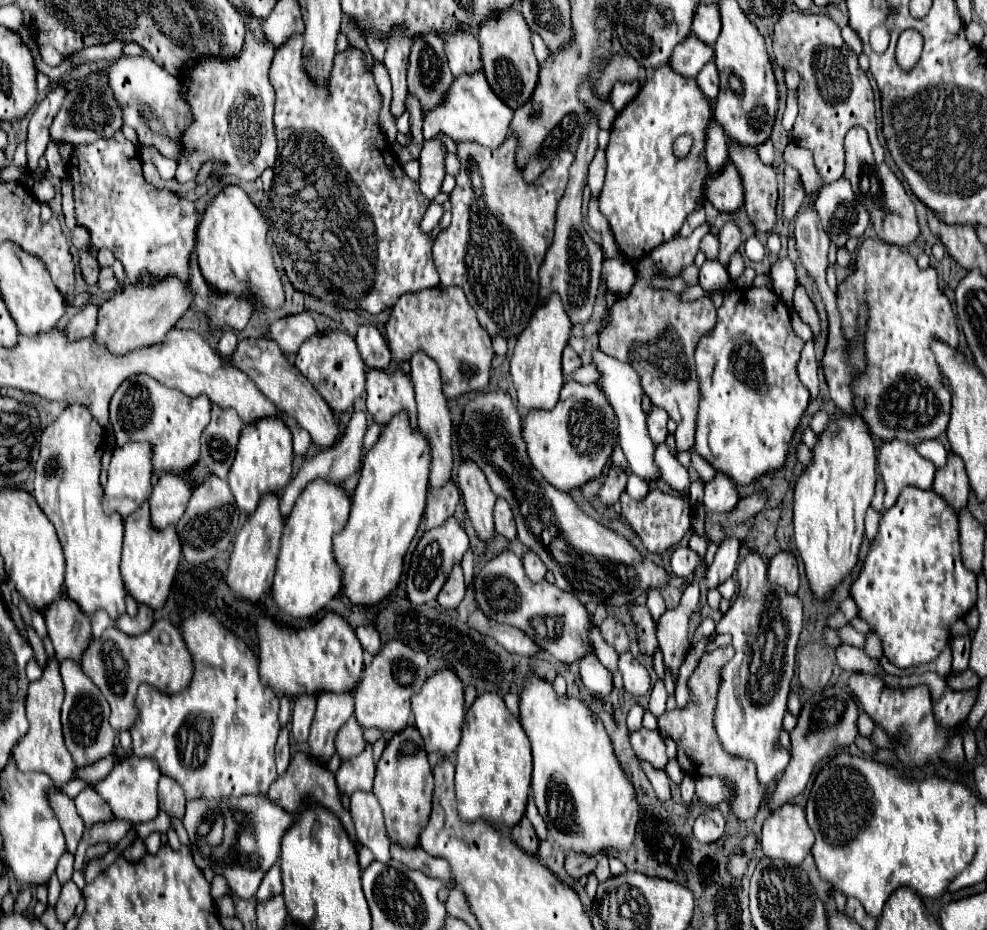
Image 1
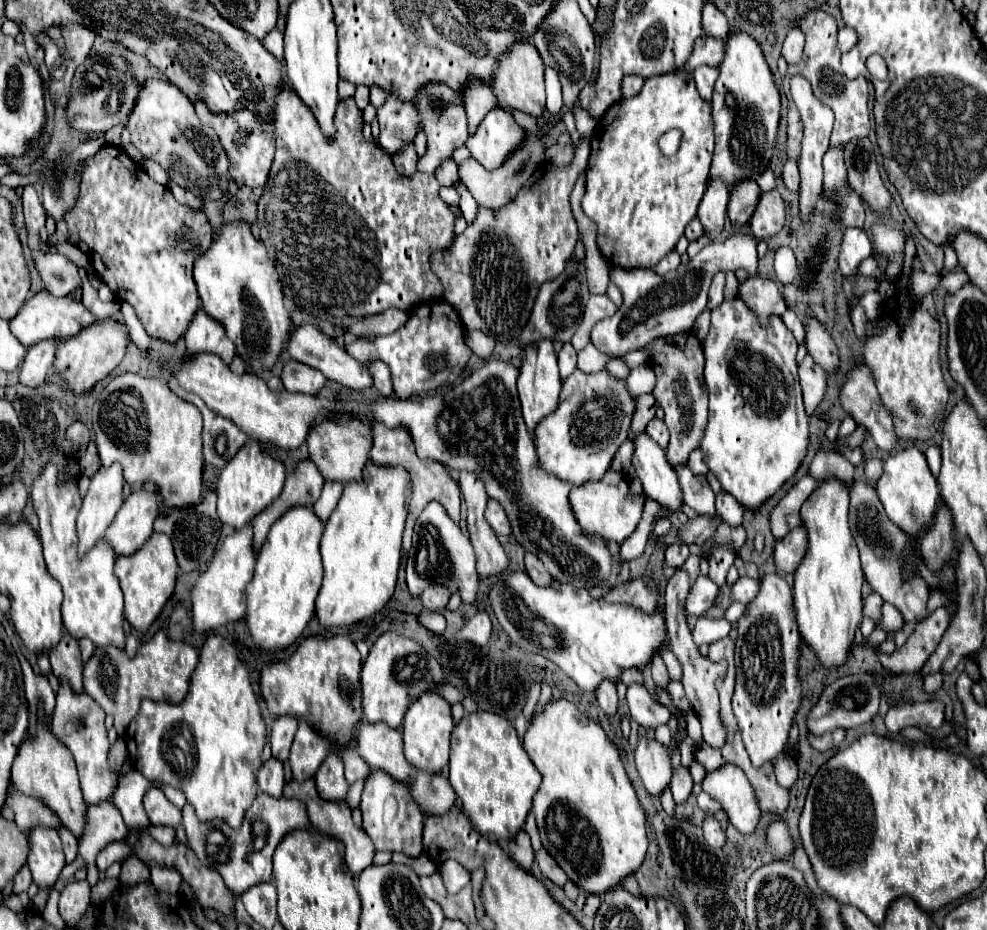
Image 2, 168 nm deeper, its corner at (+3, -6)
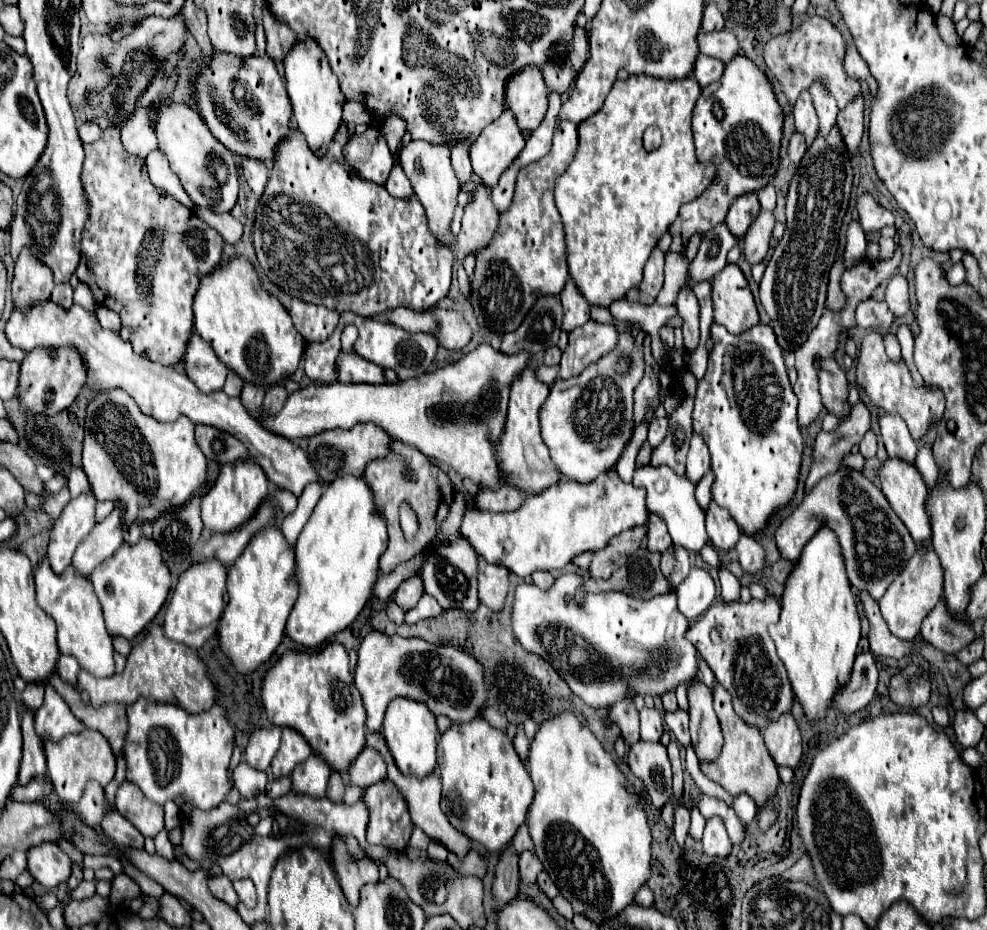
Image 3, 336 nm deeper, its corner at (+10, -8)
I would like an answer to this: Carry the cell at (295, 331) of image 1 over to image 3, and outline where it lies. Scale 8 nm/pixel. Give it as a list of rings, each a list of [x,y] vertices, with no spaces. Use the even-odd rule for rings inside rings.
[[[347,325],[342,337],[345,337],[345,348],[337,358],[335,364],[335,372],[337,372],[337,382],[343,384],[359,384],[359,382],[367,382],[367,384],[383,384],[383,368],[357,356],[353,352],[353,344],[358,337],[358,331],[353,325]]]

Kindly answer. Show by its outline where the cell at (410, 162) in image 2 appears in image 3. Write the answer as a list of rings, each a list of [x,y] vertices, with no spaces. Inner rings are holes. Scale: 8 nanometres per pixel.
[[[397,162],[397,164],[393,166],[393,170],[391,170],[391,174],[389,174],[387,182],[385,182],[385,188],[387,188],[389,194],[393,194],[393,196],[397,196],[397,198],[407,198],[409,194],[413,194],[411,182],[409,182],[409,178],[407,178],[401,162]]]

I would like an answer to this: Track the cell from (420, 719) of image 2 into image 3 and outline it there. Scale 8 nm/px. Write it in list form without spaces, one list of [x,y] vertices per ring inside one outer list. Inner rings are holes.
[[[393,698],[389,702],[389,708],[383,720],[383,736],[401,772],[423,778],[423,776],[429,776],[437,766],[435,750],[437,750],[439,730],[437,730],[435,714],[423,702],[409,700],[409,698]]]

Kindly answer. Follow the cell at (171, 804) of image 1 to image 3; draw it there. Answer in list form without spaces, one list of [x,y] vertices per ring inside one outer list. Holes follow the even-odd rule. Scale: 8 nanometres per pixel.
[[[129,780],[121,784],[115,796],[115,806],[117,812],[125,816],[137,830],[141,830],[143,836],[157,836],[161,830],[165,830],[163,806],[147,800],[143,792]]]

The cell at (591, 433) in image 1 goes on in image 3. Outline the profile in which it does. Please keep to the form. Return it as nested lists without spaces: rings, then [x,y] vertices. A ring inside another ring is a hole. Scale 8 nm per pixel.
[[[631,332],[621,334],[619,342],[615,352],[591,364],[579,376],[557,380],[539,410],[541,436],[549,448],[553,464],[565,478],[579,484],[591,484],[601,472],[613,468],[631,438],[633,392],[645,374],[645,360],[643,352],[635,350]],[[627,350],[631,350],[629,370],[627,374],[619,374],[617,364],[621,356],[627,356]]]

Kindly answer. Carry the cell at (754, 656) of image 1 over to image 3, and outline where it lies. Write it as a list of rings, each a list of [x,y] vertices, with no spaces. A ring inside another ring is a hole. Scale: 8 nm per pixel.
[[[767,592],[763,600],[753,598],[747,604],[715,604],[691,628],[691,632],[687,630],[687,640],[701,652],[719,684],[731,694],[737,716],[757,730],[765,730],[769,722],[779,720],[783,714],[791,712],[793,706],[793,690],[787,678],[787,670],[781,658],[777,656],[777,648],[769,636],[769,626],[779,620],[779,612],[779,598]],[[711,626],[715,626],[721,632],[721,644],[713,644],[709,640]],[[701,634],[705,642],[701,642]]]

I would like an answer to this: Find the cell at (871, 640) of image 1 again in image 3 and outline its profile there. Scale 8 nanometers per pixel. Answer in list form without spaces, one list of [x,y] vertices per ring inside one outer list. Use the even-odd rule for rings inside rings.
[[[919,546],[919,552],[913,558],[913,562],[909,562],[909,568],[905,568],[905,572],[901,572],[901,576],[897,576],[897,580],[893,580],[893,584],[887,588],[885,596],[881,598],[881,602],[879,602],[881,614],[893,634],[903,640],[907,640],[907,638],[911,640],[919,634],[923,620],[935,608],[941,594],[943,594],[943,572],[941,572],[939,558],[933,550],[925,552]]]

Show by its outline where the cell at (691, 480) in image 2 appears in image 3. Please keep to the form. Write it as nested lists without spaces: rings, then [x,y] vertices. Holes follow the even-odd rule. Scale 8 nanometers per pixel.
[[[741,532],[741,538],[739,538],[735,550],[737,550],[737,554],[739,554],[739,562],[741,562],[741,566],[743,566],[745,572],[755,574],[759,568],[765,566],[763,548],[755,542],[753,536]]]

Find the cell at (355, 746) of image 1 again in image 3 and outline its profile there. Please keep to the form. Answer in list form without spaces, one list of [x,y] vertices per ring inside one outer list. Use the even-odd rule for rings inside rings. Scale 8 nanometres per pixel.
[[[371,732],[367,734],[367,748],[373,748],[373,750],[377,750],[377,752],[381,754],[383,762],[387,764],[387,778],[389,778],[389,780],[399,788],[399,792],[403,794],[403,798],[405,798],[405,802],[407,802],[407,806],[409,806],[409,814],[411,814],[413,824],[419,826],[431,840],[443,844],[445,848],[449,848],[449,852],[457,854],[457,858],[463,858],[463,856],[469,852],[471,842],[469,842],[469,838],[467,838],[465,834],[457,832],[457,830],[449,824],[447,816],[441,812],[441,806],[439,806],[439,802],[441,802],[441,778],[439,778],[439,772],[435,770],[433,774],[425,776],[423,780],[419,780],[417,776],[411,776],[411,778],[409,778],[409,776],[401,774],[401,772],[397,770],[397,764],[395,764],[395,760],[393,760],[387,744],[385,744],[383,734],[379,734],[379,732],[377,732],[377,734],[371,734]]]

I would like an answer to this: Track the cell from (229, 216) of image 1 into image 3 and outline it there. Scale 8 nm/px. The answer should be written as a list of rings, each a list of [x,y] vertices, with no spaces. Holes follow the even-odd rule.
[[[237,256],[227,266],[217,266],[205,274],[195,294],[193,310],[197,334],[245,382],[267,388],[297,370],[305,342],[293,328],[289,312],[263,288],[253,264],[245,256]]]

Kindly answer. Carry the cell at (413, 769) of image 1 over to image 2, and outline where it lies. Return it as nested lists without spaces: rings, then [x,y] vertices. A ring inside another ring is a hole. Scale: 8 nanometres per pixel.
[[[374,770],[364,784],[360,810],[364,818],[364,832],[374,842],[376,850],[402,852],[406,856],[418,856],[422,852],[424,814],[420,812],[418,804],[412,800],[408,786],[396,782],[384,770]]]

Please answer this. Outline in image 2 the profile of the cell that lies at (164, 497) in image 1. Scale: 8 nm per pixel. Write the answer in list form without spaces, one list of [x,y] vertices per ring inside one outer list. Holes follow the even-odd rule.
[[[140,488],[124,500],[120,514],[116,514],[104,534],[104,540],[112,546],[116,556],[134,554],[152,536],[152,524],[160,514],[156,496],[154,488]]]

